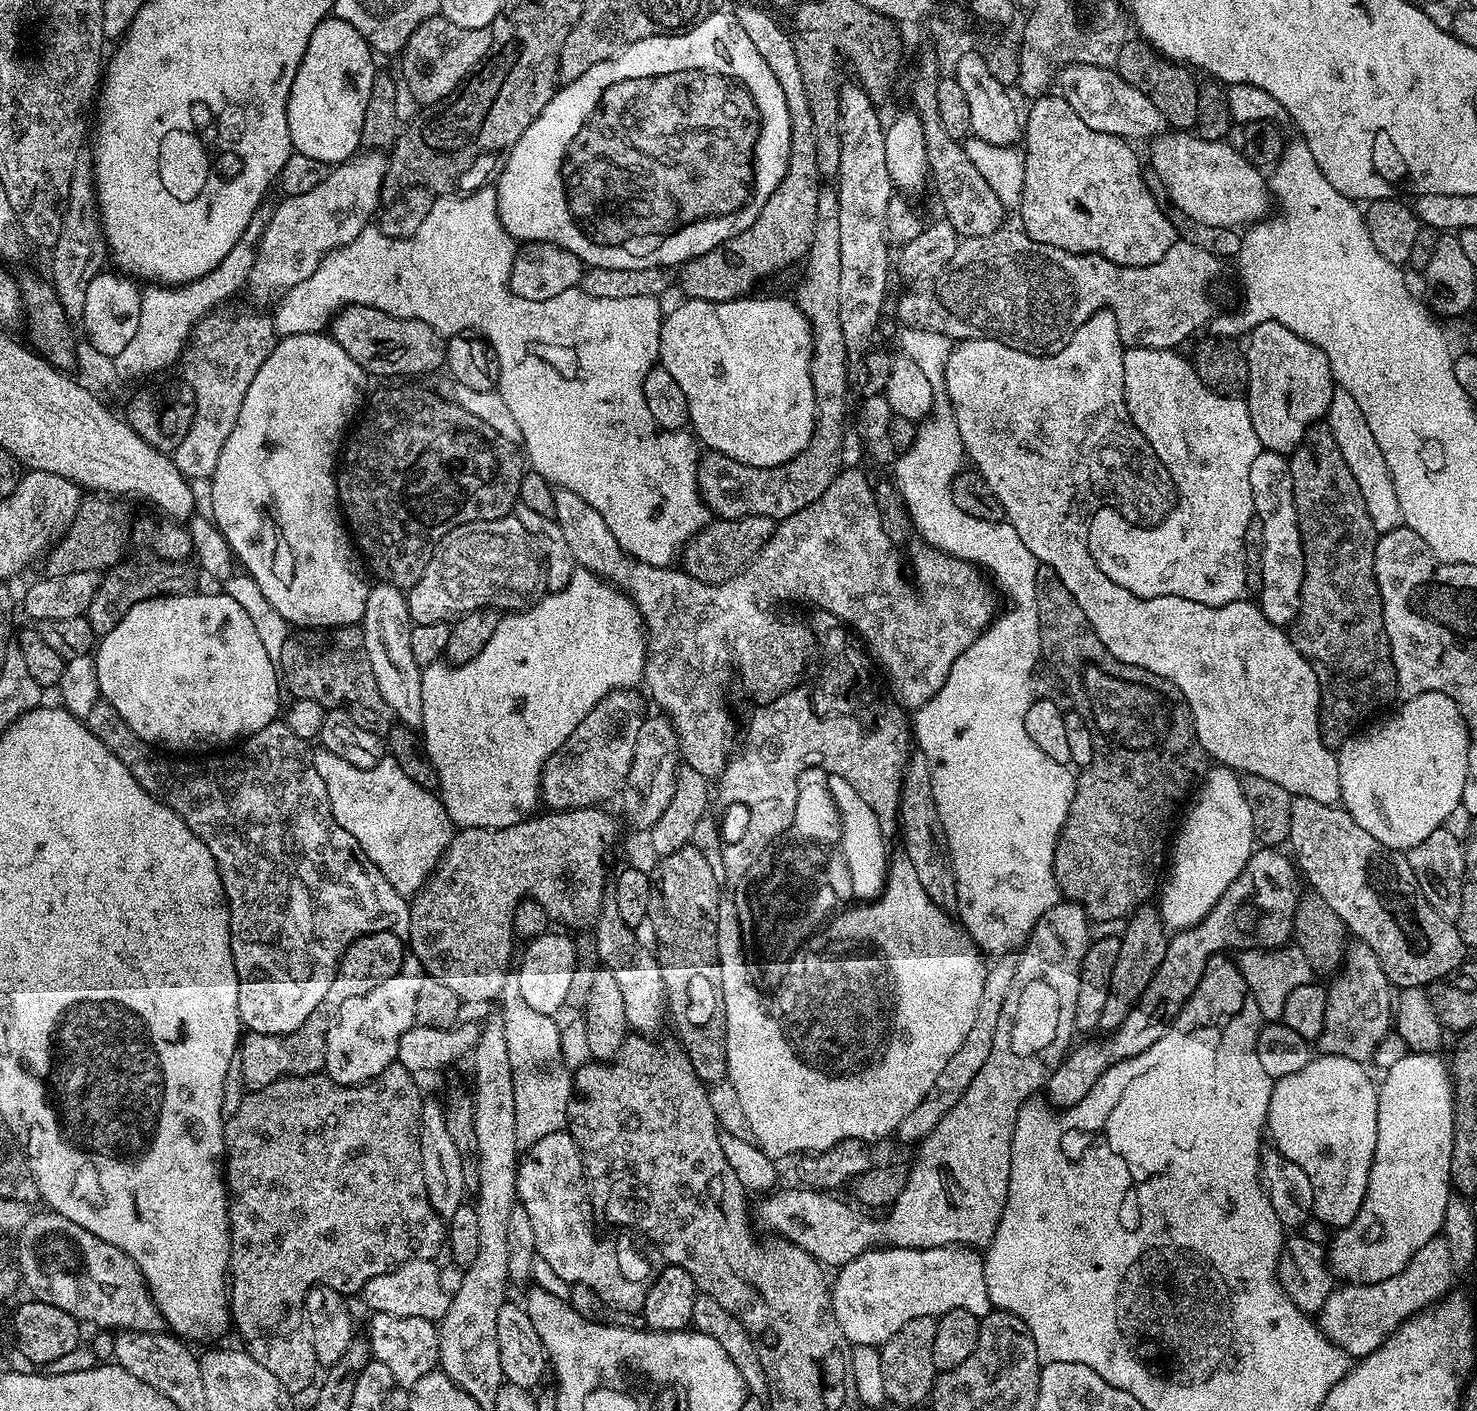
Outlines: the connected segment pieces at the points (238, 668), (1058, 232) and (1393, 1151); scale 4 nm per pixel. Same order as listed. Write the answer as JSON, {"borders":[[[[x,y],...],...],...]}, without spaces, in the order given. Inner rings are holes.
{"borders":[[[[195,594],[159,596],[158,598],[143,600],[134,606],[130,606],[130,610],[124,615],[122,622],[118,622],[118,626],[114,626],[114,630],[103,633],[101,640],[104,641],[101,642],[100,649],[98,649],[99,644],[95,649],[94,659],[98,670],[98,686],[103,703],[114,706],[114,710],[118,710],[122,722],[126,722],[126,726],[130,726],[130,730],[134,730],[138,739],[146,741],[165,753],[208,754],[213,750],[224,750],[237,742],[243,742],[248,737],[258,734],[258,730],[277,723],[279,716],[276,715],[279,712],[281,715],[282,677],[278,671],[278,664],[266,654],[266,647],[258,638],[258,633],[246,610],[234,598],[225,594],[218,594],[218,596],[195,596]]],[[[1045,94],[1035,97],[1031,101],[1032,109],[1029,110],[1028,116],[1026,112],[1026,119],[1022,124],[1022,151],[1026,166],[1026,182],[1022,186],[1022,202],[1018,209],[1022,231],[1030,238],[1034,238],[1034,242],[1042,242],[1046,246],[1058,246],[1067,252],[1089,252],[1122,266],[1146,266],[1158,262],[1158,258],[1162,258],[1162,254],[1166,254],[1166,250],[1170,250],[1170,246],[1178,237],[1176,227],[1170,222],[1168,213],[1162,211],[1158,202],[1154,202],[1150,190],[1146,190],[1144,168],[1142,163],[1140,164],[1139,158],[1136,157],[1135,150],[1132,149],[1135,147],[1129,141],[1122,139],[1121,136],[1102,134],[1102,130],[1090,130],[1090,127],[1086,126],[1085,122],[1082,122],[1082,119],[1074,114],[1069,102],[1066,102],[1060,94],[1052,95]]],[[[1409,1051],[1406,1058],[1402,1058],[1395,1066],[1390,1066],[1383,1073],[1384,1081],[1381,1079],[1378,1084],[1378,1142],[1374,1146],[1374,1162],[1370,1166],[1370,1182],[1366,1190],[1366,1198],[1362,1202],[1362,1210],[1358,1210],[1358,1218],[1350,1222],[1350,1226],[1339,1229],[1331,1237],[1327,1245],[1328,1266],[1337,1277],[1341,1276],[1341,1281],[1350,1284],[1377,1284],[1386,1278],[1394,1278],[1426,1246],[1426,1242],[1437,1239],[1441,1235],[1446,1218],[1446,1206],[1453,1195],[1452,1171],[1450,1170],[1450,1158],[1452,1157],[1452,1147],[1454,1146],[1454,1114],[1456,1113],[1456,1101],[1452,1094],[1452,1078],[1450,1068],[1447,1063],[1439,1060],[1436,1052],[1414,1052]]]]}

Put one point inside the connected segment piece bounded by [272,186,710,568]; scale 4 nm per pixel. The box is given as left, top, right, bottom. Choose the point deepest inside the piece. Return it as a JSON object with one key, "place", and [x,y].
{"place":[572,368]}

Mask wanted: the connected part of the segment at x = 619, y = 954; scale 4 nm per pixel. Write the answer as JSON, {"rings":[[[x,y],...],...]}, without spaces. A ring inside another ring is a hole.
{"rings":[[[613,902],[605,903],[600,909],[600,916],[594,925],[594,935],[600,964],[614,974],[618,982],[618,991],[622,994],[622,1003],[626,1006],[626,1022],[629,1029],[636,1034],[653,1034],[660,1028],[660,1023],[666,1020],[666,997],[662,970],[656,961],[655,951],[648,948],[636,937],[637,933],[626,922],[622,922],[618,914],[618,906]]]}

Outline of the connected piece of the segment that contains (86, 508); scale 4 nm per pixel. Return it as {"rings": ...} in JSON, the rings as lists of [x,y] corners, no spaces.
{"rings":[[[100,494],[91,498],[93,500],[81,499],[74,522],[47,553],[48,561],[45,562],[43,570],[47,575],[65,576],[79,572],[100,574],[125,559],[124,551],[128,548],[132,528],[128,525],[123,510],[116,505],[119,503],[115,499],[105,498]]]}

